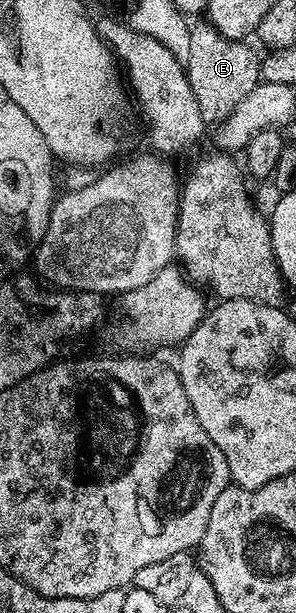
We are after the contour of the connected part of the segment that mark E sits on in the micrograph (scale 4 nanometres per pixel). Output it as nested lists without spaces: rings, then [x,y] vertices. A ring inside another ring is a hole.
[[[209,21],[190,24],[189,57],[185,70],[190,88],[197,99],[204,124],[218,125],[256,88],[261,81],[260,56],[242,39],[227,39]]]

